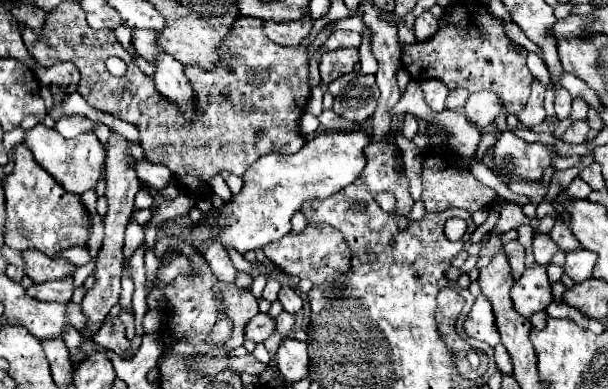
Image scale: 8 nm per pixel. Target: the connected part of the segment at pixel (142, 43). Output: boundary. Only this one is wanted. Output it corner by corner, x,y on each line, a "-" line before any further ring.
132,29
132,43
136,47
136,51
140,53
140,57
144,57
146,61
156,59
156,55
162,51
158,41
156,41
156,31
148,31
148,29

